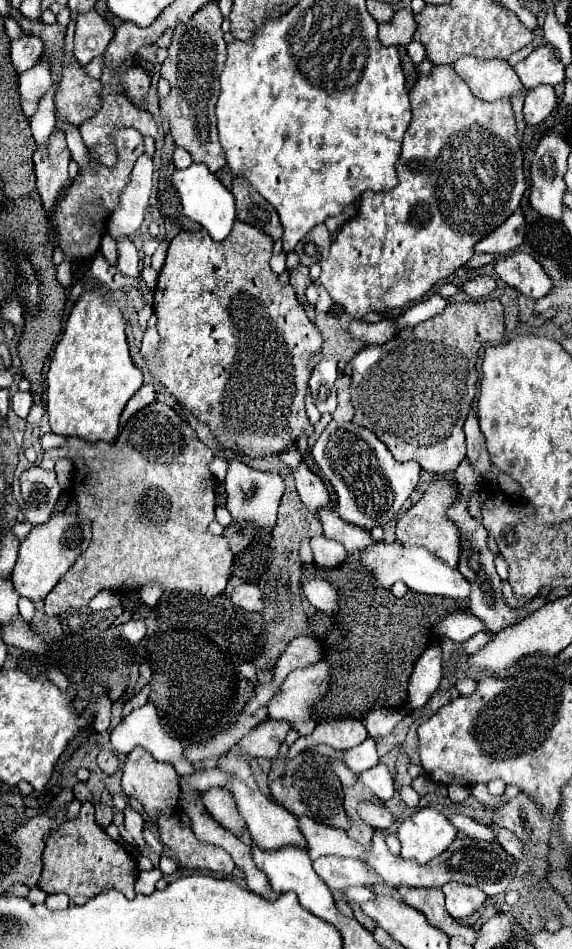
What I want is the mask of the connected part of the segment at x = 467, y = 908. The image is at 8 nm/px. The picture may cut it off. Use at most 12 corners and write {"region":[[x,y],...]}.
{"region":[[461,883],[443,885],[447,911],[465,919],[481,911],[487,895]]}

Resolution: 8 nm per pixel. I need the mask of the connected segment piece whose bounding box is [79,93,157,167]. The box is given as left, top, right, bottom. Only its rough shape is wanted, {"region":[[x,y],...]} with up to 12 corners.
{"region":[[121,93],[101,95],[99,113],[79,127],[93,157],[115,167],[115,131],[157,137],[149,111]]}

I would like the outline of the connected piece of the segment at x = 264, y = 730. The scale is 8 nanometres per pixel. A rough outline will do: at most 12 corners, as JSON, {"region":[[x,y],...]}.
{"region":[[267,719],[237,745],[247,755],[273,759],[291,731]]}

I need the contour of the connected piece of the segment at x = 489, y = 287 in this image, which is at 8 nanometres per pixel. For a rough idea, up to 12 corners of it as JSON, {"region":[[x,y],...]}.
{"region":[[477,277],[463,285],[473,299],[487,299],[497,287],[493,277]]}

